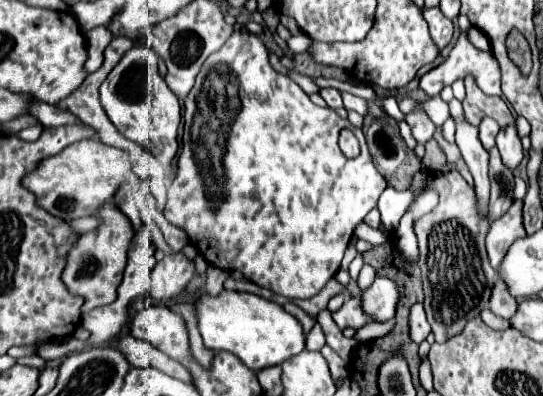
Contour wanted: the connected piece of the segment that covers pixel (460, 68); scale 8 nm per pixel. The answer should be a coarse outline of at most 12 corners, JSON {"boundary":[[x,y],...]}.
{"boundary":[[460,34],[448,60],[420,78],[428,96],[472,74],[484,94],[502,96],[490,50]]}

